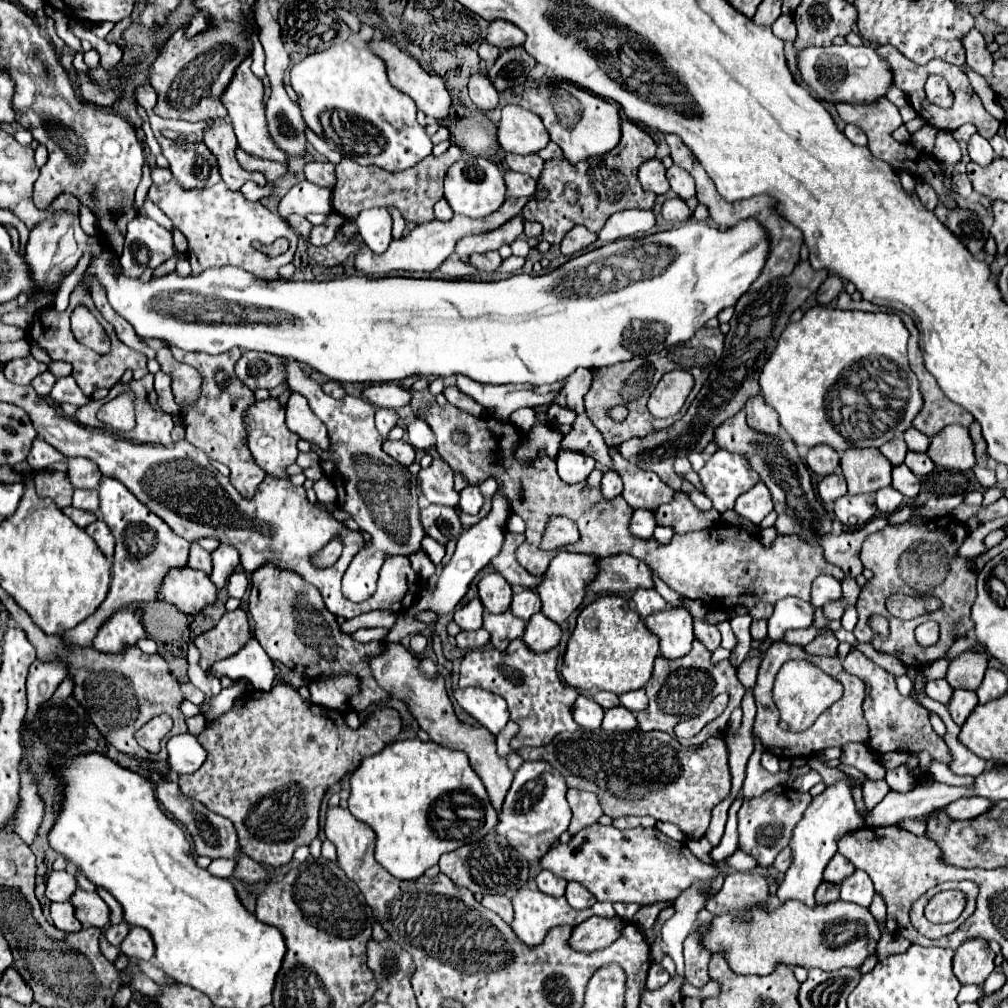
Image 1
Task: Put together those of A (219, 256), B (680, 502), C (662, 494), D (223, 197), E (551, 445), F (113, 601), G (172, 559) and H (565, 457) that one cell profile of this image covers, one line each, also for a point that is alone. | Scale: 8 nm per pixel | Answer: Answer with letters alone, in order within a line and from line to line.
A D
B
C
E
F G
H

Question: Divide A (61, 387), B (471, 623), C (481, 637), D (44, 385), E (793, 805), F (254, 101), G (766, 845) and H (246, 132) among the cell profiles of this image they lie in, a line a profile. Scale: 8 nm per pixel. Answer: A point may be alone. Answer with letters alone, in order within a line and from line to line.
A
B
C
D
E G
F H

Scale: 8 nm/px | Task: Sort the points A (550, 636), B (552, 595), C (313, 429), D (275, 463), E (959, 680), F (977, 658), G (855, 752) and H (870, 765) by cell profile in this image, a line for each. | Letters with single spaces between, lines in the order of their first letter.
A
B
C
D
E F
G H

